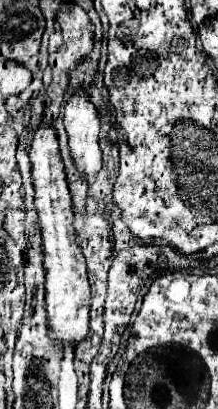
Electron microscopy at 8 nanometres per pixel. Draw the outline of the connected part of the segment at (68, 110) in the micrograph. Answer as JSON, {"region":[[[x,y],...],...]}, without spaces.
{"region":[[[75,92],[65,104],[65,130],[69,136],[69,150],[79,174],[85,180],[95,178],[103,166],[103,156],[97,142],[99,118],[85,92]]]}

